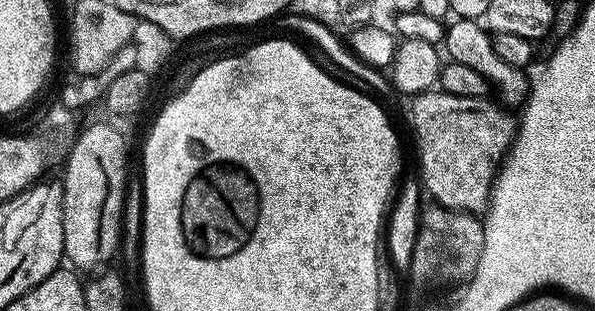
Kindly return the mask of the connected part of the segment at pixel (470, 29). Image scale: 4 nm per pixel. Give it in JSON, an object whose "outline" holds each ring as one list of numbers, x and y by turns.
{"outline":[[450,20,445,30,443,49,448,60,458,61,466,67,471,67,471,71,475,71,475,75,479,75,485,80,488,100,504,118,513,117,512,119,517,119,525,112,527,99,531,99,534,70,528,65,515,67,512,63,503,63,503,59,499,59,499,55,493,46,493,37,480,20]]}

